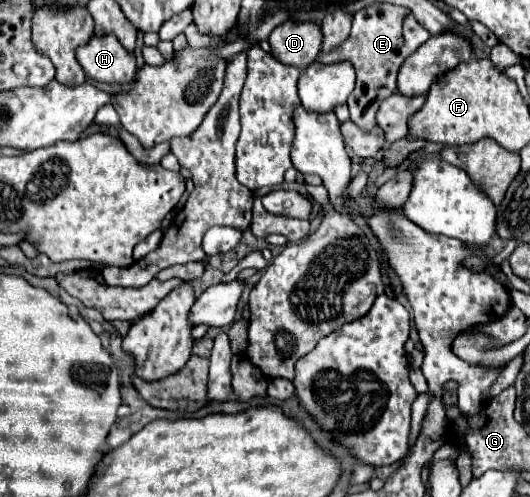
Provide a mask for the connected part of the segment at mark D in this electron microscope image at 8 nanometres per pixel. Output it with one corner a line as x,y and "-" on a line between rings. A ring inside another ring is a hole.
283,22
269,36
273,56
287,66
307,66
321,52
323,34
317,22

